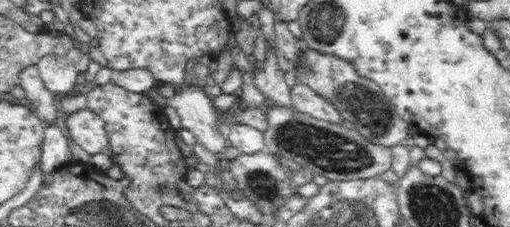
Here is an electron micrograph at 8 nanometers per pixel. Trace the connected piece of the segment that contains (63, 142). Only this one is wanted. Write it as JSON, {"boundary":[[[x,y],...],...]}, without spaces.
{"boundary":[[[55,120],[44,124],[43,131],[45,135],[41,147],[43,172],[54,172],[72,160],[71,152],[67,147],[68,139]]]}

